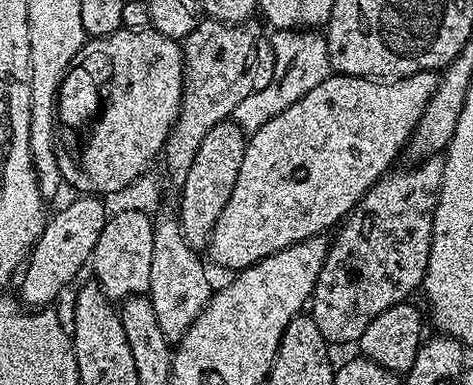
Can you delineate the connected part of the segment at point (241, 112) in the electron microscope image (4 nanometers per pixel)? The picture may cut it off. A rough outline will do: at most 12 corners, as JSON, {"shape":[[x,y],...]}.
{"shape":[[317,30],[271,36],[273,77],[243,98],[234,124],[252,134],[331,75]]}

